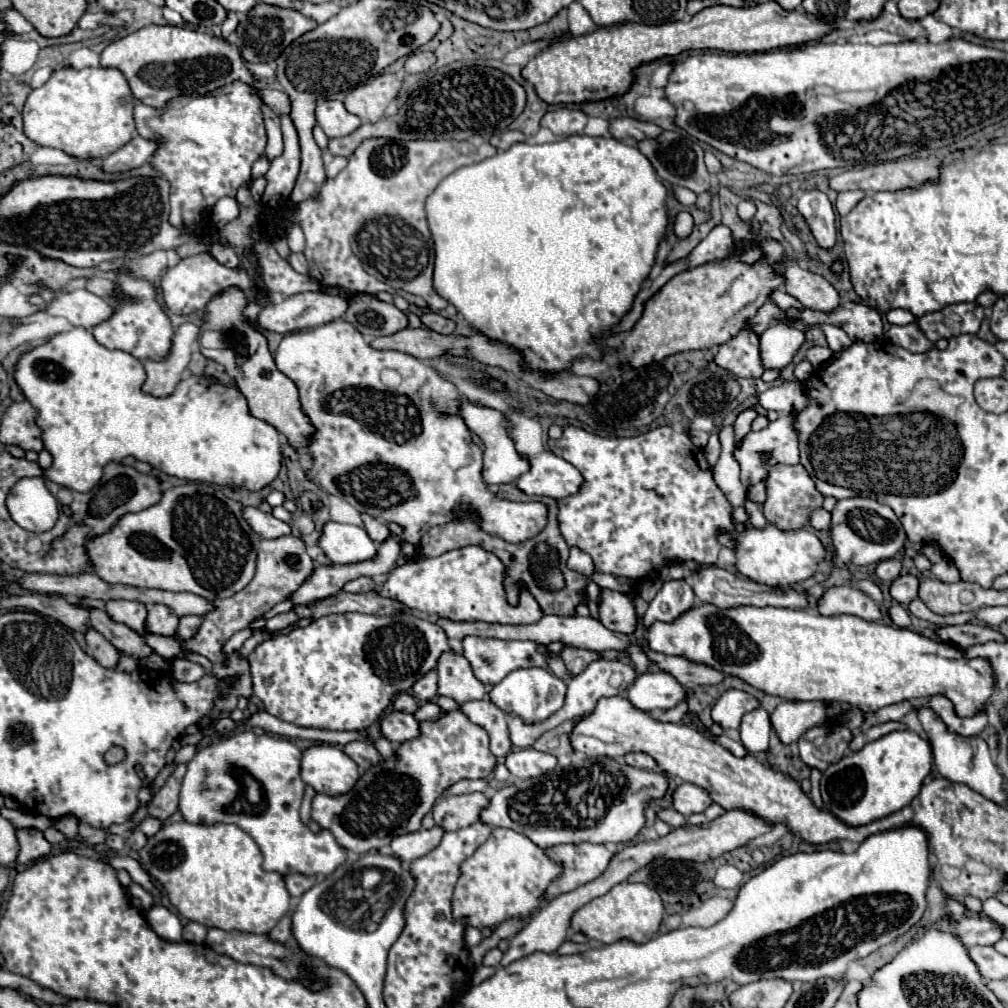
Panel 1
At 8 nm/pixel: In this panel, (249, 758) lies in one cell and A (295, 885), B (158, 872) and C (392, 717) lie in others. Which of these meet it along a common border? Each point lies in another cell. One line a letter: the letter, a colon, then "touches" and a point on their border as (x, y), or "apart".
A: touches (302, 873)
B: touches (247, 834)
C: apart

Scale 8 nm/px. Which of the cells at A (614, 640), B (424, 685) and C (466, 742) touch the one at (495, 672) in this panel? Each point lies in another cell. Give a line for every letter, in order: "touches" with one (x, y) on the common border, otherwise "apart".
A: touches (513, 639)
B: apart
C: apart

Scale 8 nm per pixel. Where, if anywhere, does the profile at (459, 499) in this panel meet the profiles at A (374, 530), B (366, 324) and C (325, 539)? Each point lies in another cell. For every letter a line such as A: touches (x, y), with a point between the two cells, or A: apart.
A: touches (373, 517)
B: touches (356, 329)
C: touches (359, 561)

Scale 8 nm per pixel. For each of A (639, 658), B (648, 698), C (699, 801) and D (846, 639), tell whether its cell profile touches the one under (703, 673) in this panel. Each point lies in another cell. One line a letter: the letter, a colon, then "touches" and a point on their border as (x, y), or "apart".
A: touches (643, 652)
B: touches (673, 676)
C: apart
D: touches (684, 657)

